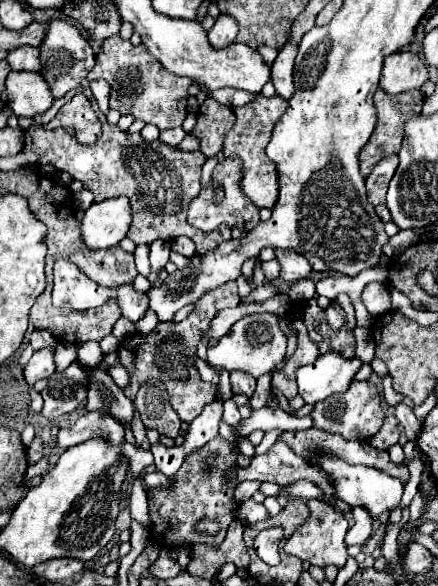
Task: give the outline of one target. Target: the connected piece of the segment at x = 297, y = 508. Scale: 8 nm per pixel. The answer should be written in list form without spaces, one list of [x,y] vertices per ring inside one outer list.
[[[293,499],[293,501],[289,501],[283,509],[281,509],[281,513],[277,515],[277,517],[273,517],[273,519],[269,519],[269,527],[271,525],[281,525],[283,529],[285,529],[285,539],[287,537],[291,537],[291,533],[305,521],[309,517],[309,507],[307,507],[307,503],[303,501],[303,499]]]

